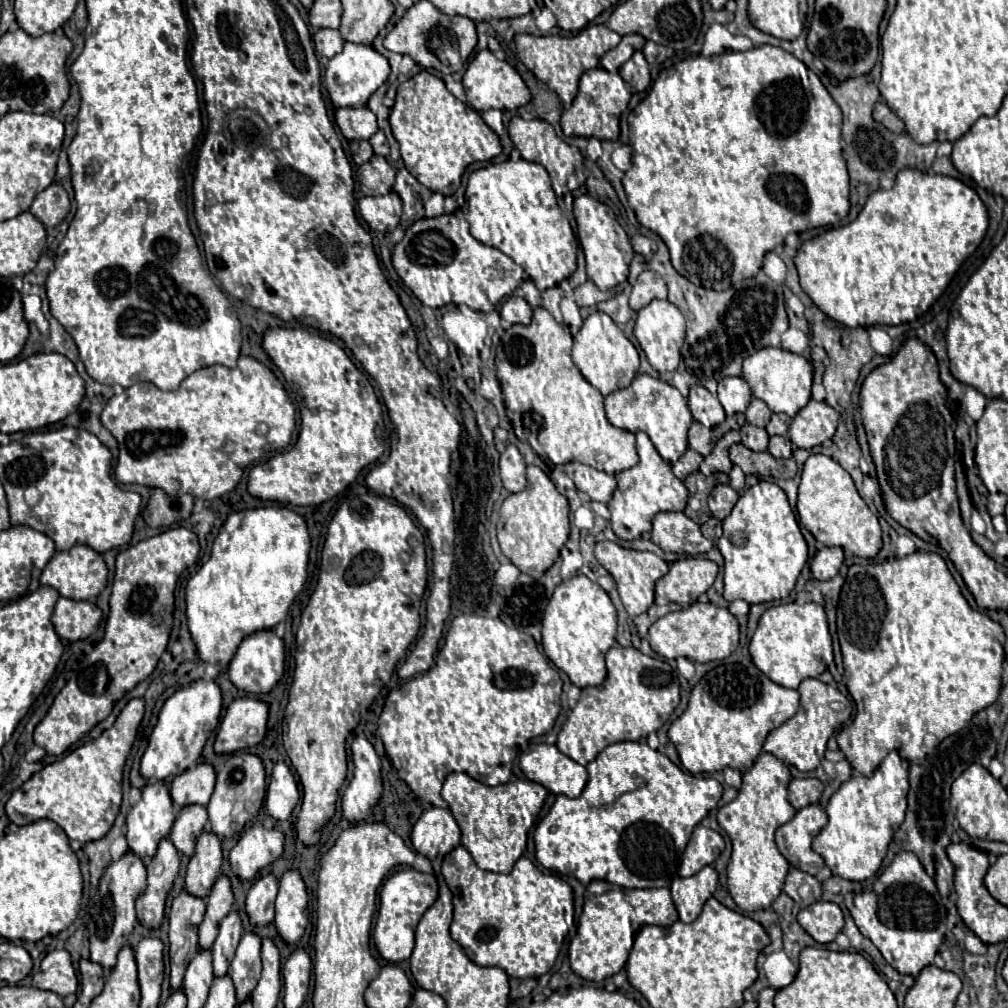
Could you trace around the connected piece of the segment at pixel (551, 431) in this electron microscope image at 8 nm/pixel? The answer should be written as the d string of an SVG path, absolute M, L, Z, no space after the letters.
M534 307L532 323L512 325L508 331L504 331L500 343L502 355L496 357L496 375L500 381L506 415L499 419L499 426L508 431L509 442L516 445L523 456L530 448L550 465L580 461L610 475L630 469L638 463L634 433L618 429L606 419L602 393L592 387L572 363L572 335L565 325L558 325L546 309Z

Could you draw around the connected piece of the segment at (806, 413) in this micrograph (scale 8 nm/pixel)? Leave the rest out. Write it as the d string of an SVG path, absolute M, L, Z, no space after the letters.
M810 399L804 409L800 409L788 429L790 441L800 449L812 449L832 439L838 425L838 413L824 401Z

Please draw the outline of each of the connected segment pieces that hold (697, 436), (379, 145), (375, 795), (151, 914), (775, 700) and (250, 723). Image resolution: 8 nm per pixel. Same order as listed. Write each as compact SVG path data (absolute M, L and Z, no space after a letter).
M692 423L688 431L688 445L690 449L698 451L700 455L708 455L712 451L712 441L710 441L710 429L706 429L702 423Z
M376 131L376 133L370 137L370 145L372 145L372 149L374 149L376 155L386 157L386 155L390 153L390 147L388 147L388 141L386 141L384 131Z
M356 737L352 741L352 763L354 775L342 795L342 813L350 823L360 823L382 799L380 757L364 737Z
M164 839L160 841L158 853L152 859L146 859L144 865L148 869L148 885L136 901L136 913L146 929L158 929L164 919L166 897L180 869L180 855L170 839Z
M744 653L742 661L720 663L694 685L686 711L668 729L668 739L692 775L714 773L724 767L748 769L760 755L766 735L788 721L798 705L796 689L770 681Z
M236 699L226 709L214 739L214 753L228 755L258 745L266 733L268 707L258 699Z

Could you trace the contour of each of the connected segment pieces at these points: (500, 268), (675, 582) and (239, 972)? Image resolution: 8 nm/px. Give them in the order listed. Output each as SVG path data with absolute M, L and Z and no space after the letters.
M454 213L420 219L410 225L404 239L394 247L392 263L412 293L432 309L454 303L488 313L524 281L524 269L518 263L502 251L476 241L468 231L466 219Z
M678 559L670 565L670 571L656 581L656 595L678 605L690 605L712 587L716 573L718 565L710 559Z
M244 933L240 939L240 945L236 949L236 955L230 965L230 979L236 987L236 1001L238 1005L248 999L260 979L260 937L256 933Z

